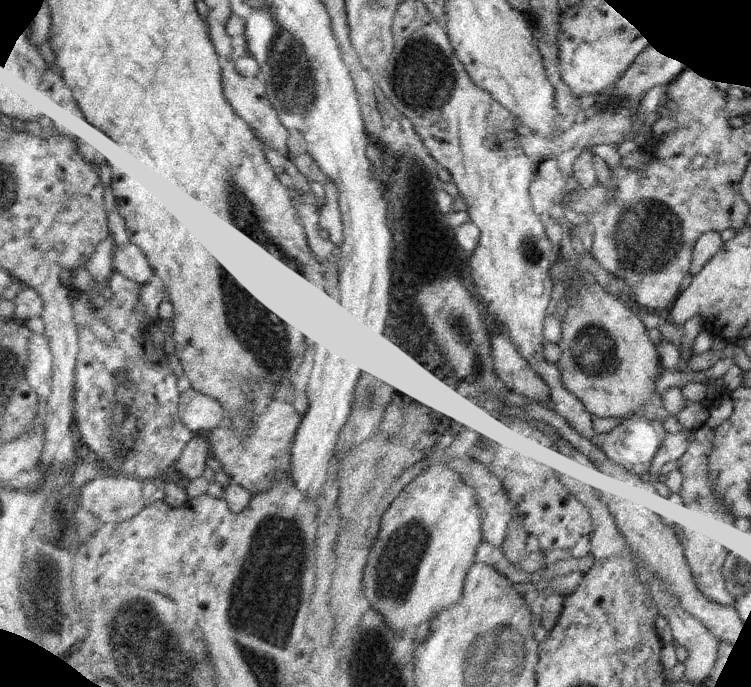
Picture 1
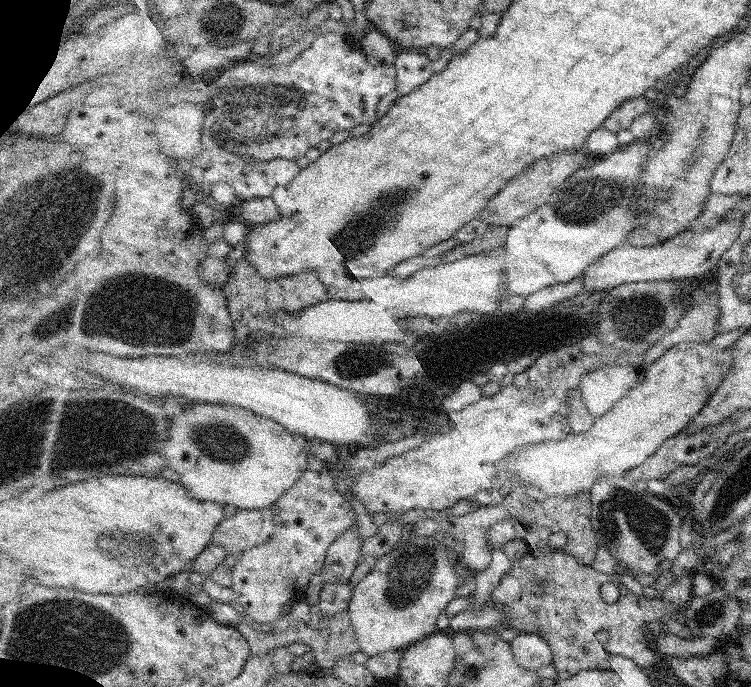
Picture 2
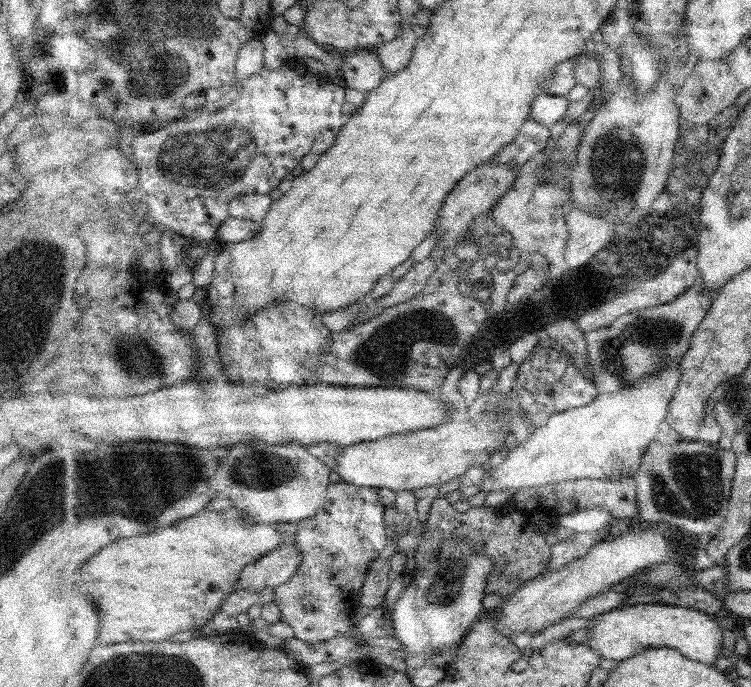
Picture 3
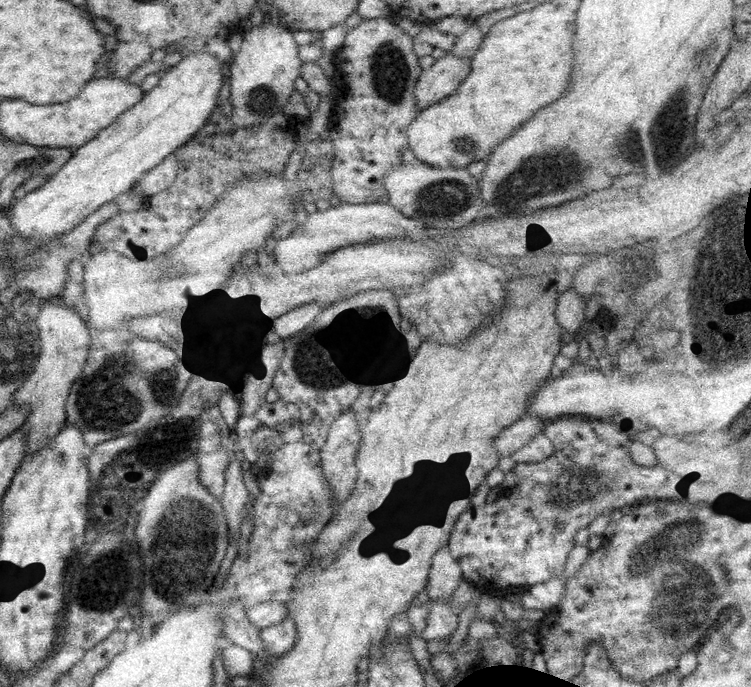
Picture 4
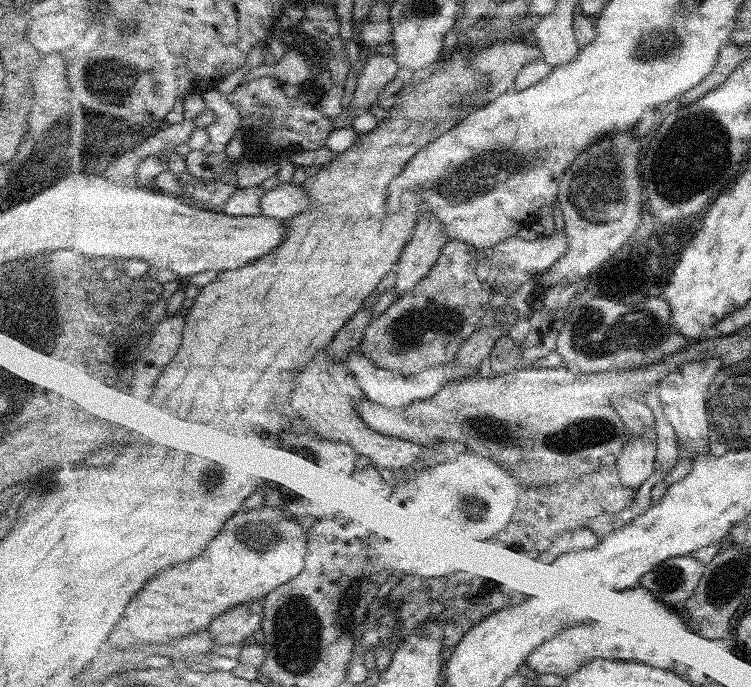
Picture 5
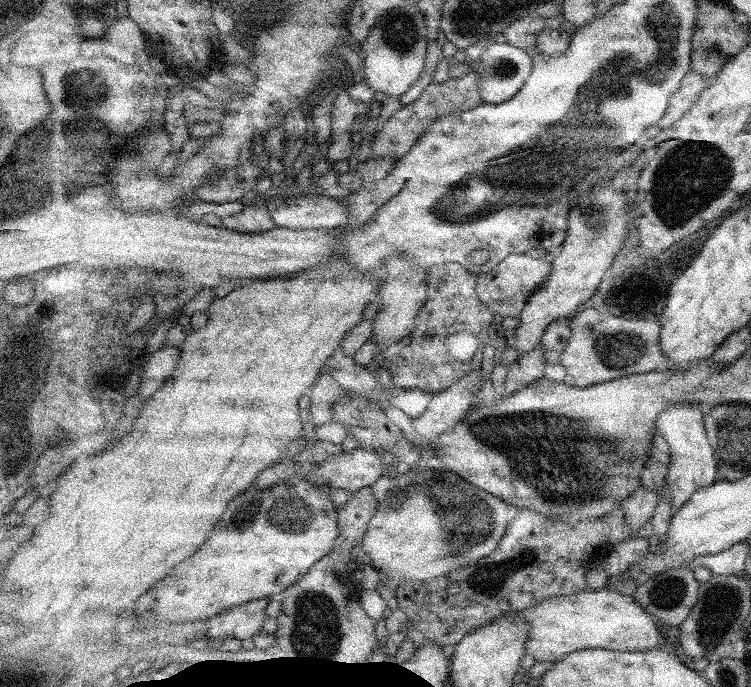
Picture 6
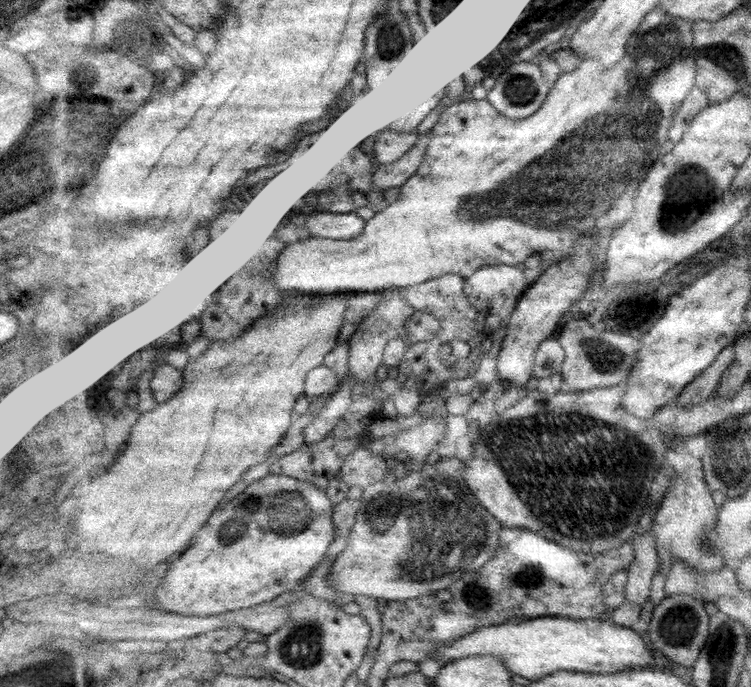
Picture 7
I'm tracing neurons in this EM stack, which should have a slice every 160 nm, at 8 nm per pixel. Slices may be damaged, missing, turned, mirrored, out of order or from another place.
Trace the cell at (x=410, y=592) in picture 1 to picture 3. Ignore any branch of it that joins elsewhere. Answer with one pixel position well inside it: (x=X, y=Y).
(x=272, y=483)

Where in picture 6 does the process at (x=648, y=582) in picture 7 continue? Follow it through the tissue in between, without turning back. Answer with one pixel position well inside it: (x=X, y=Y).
(x=640, y=506)

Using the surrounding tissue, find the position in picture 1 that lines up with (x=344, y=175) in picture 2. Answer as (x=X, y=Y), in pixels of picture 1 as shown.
(x=207, y=347)

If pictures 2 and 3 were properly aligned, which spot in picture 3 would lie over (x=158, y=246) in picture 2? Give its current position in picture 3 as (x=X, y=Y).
(x=132, y=289)

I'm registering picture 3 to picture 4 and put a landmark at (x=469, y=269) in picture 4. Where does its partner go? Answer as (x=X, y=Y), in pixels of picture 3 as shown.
(x=269, y=397)

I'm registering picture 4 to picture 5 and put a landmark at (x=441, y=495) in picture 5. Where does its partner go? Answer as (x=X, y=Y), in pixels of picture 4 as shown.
(x=283, y=198)

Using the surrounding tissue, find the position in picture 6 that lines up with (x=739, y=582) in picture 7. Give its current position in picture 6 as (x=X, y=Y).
(x=728, y=557)

